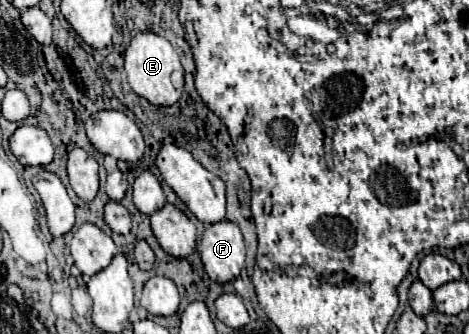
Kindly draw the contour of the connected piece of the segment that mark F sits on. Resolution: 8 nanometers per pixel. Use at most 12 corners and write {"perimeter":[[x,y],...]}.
{"perimeter":[[208,225],[198,255],[212,281],[236,279],[246,257],[240,227]]}

